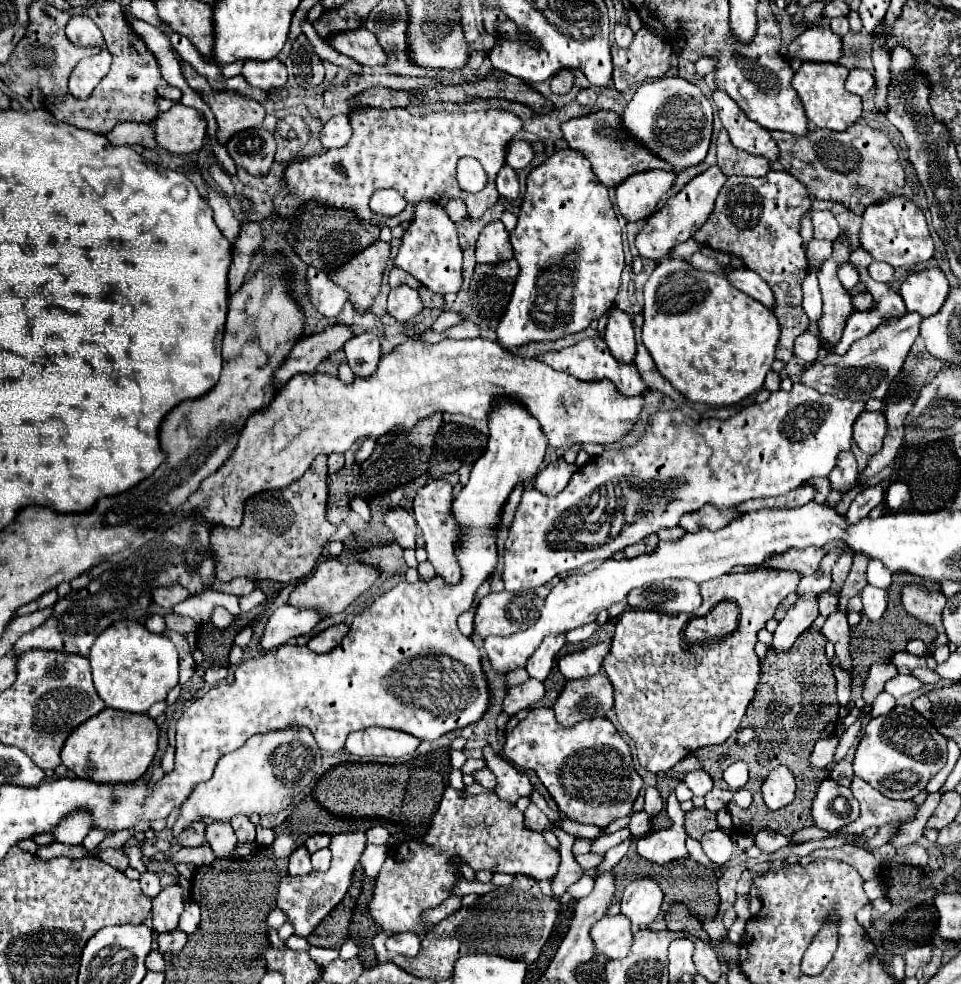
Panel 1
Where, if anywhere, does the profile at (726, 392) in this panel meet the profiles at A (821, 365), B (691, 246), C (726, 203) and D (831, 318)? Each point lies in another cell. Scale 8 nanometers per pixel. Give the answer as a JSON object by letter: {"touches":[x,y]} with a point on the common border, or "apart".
{"A":"apart","B":{"touches":[676,258]},"C":{"touches":[779,332]},"D":"apart"}

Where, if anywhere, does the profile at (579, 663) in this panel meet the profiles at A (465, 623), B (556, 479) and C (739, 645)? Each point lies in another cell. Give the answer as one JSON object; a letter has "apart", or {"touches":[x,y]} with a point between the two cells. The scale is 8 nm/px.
{"A":"apart","B":"apart","C":{"touches":[605,655]}}

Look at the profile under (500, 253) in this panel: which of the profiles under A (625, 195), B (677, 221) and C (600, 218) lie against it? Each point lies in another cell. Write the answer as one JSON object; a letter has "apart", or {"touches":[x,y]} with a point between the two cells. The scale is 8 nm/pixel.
{"A":"apart","B":"apart","C":{"touches":[510,244]}}

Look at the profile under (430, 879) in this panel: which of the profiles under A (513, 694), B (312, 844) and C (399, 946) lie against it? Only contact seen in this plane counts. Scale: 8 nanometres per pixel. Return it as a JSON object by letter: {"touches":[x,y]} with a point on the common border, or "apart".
{"A":"apart","B":"apart","C":{"touches":[409,931]}}

